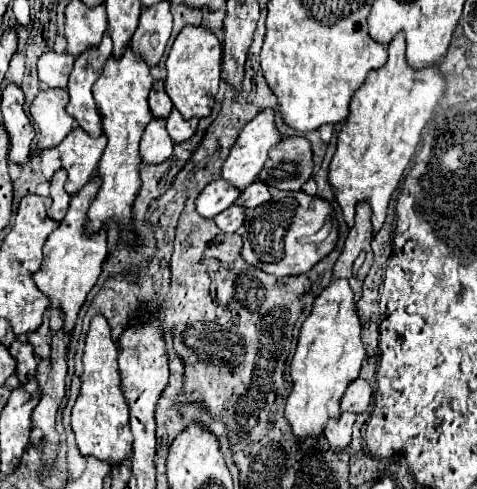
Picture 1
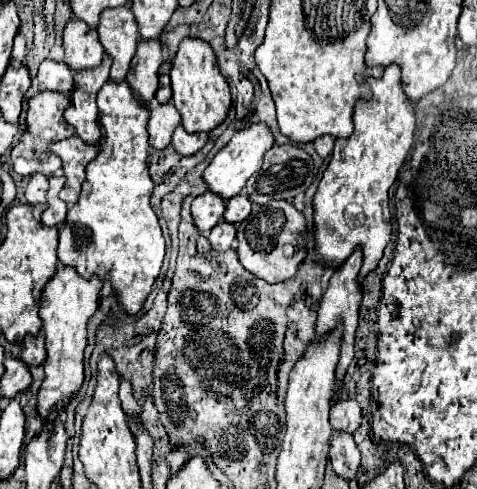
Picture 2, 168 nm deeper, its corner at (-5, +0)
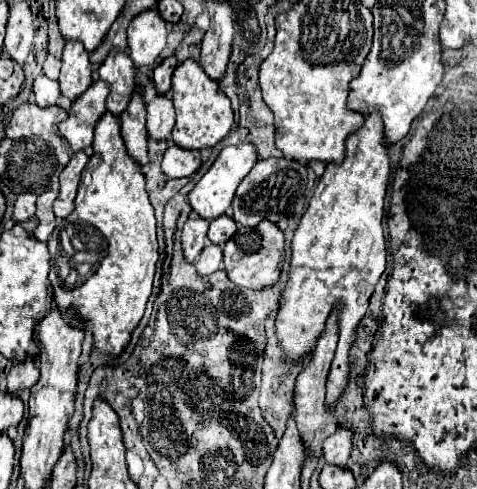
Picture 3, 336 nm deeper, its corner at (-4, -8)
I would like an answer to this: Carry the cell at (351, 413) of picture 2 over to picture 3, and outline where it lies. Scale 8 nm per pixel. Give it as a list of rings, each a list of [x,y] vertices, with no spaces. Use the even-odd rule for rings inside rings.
[[[339,426],[335,434],[325,438],[323,442],[323,456],[329,464],[345,468],[349,462],[349,454],[353,450],[353,432],[349,428]]]

